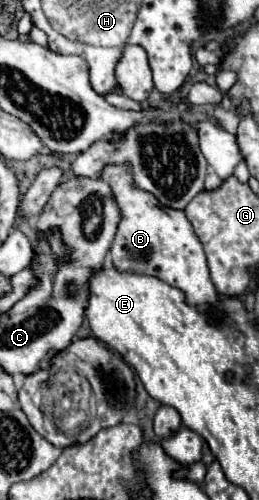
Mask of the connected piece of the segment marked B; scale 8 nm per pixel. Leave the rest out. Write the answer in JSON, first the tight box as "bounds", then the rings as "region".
{"bounds":[99,165,217,305],"region":[[[105,165],[99,179],[111,185],[121,211],[117,235],[109,251],[113,267],[121,269],[121,273],[145,273],[159,277],[161,281],[181,289],[191,305],[217,301],[217,291],[209,277],[205,251],[201,249],[201,241],[197,241],[185,211],[173,209],[173,215],[177,213],[177,219],[173,219],[169,209],[161,209],[161,203],[157,197],[153,197],[153,193],[145,193],[133,185],[133,173],[129,173],[125,165]]]}

